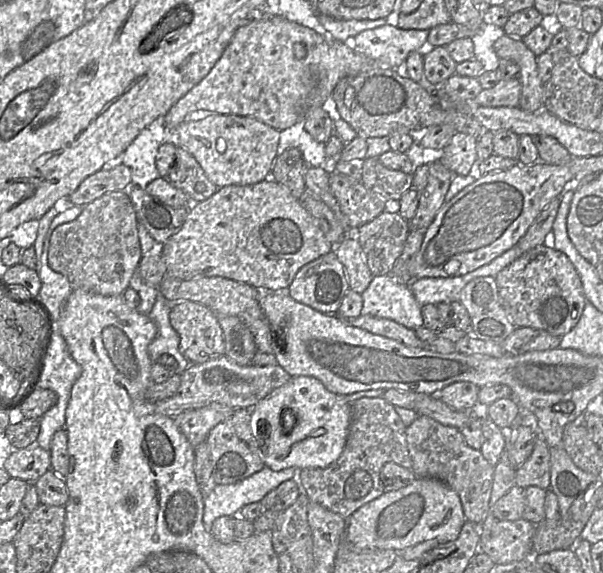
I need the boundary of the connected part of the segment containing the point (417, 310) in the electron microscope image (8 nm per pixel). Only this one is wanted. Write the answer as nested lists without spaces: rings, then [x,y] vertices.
[[[390,274],[374,276],[361,296],[361,314],[387,318],[412,330],[423,326],[422,307],[409,284],[397,281]]]

